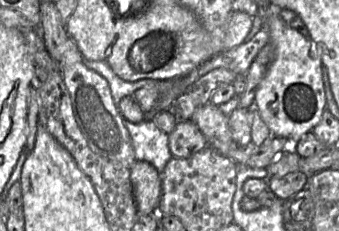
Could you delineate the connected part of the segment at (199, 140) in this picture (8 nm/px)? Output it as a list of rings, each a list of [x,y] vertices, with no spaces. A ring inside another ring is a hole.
[[[193,120],[178,121],[169,134],[169,148],[176,158],[187,158],[207,148],[208,141]]]

